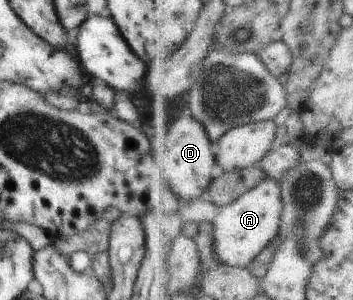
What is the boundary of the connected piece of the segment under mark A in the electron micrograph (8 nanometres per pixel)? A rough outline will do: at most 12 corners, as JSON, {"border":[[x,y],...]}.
{"border":[[272,177],[220,209],[221,263],[250,268],[279,237]]}

